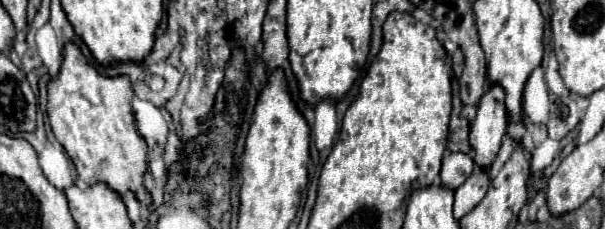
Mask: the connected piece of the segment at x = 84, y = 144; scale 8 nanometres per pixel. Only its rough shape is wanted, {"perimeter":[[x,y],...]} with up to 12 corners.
{"perimeter":[[65,45],[51,129],[85,185],[151,205],[131,81]]}

